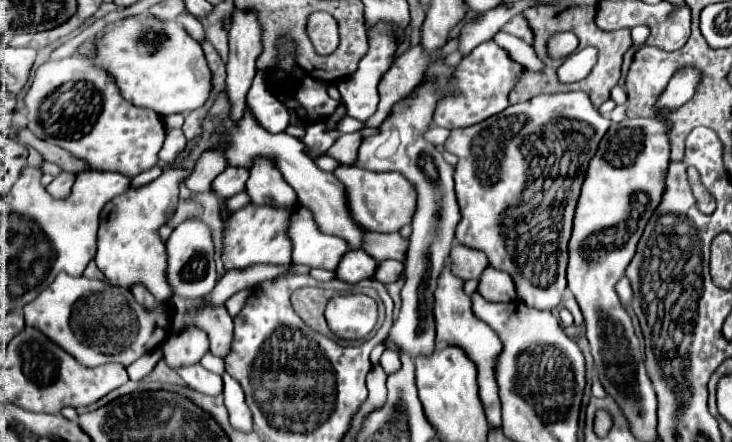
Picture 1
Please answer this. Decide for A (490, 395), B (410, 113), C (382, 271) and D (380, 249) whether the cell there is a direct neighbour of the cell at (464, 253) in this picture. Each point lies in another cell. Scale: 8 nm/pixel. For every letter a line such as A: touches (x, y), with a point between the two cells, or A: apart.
A: touches (453, 274)
B: touches (449, 252)
C: apart
D: apart

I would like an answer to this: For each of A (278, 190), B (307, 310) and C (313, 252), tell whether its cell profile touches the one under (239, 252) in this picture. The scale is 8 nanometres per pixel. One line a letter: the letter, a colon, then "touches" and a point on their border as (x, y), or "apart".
A: touches (271, 205)
B: apart
C: touches (288, 237)

